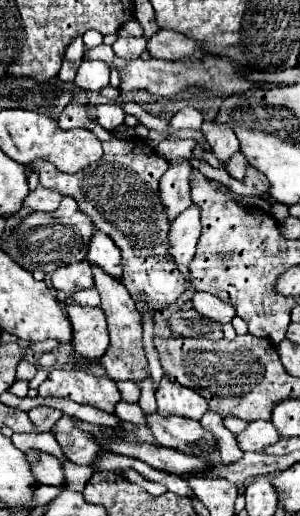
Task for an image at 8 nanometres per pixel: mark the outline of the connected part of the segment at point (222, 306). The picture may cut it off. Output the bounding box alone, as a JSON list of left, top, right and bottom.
[192,292,234,324]

